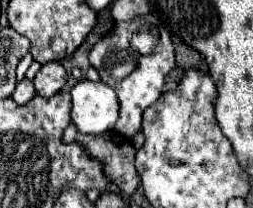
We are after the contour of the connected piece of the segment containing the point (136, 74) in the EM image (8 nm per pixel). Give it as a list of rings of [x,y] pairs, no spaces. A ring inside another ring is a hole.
[[[159,25],[159,41],[157,41],[155,51],[149,55],[141,55],[141,53],[129,49],[127,35],[123,35],[121,29],[115,29],[109,35],[105,35],[91,49],[89,61],[97,69],[97,73],[101,75],[101,81],[105,85],[113,87],[119,97],[121,109],[119,109],[119,119],[115,123],[115,131],[125,137],[133,137],[141,129],[143,111],[163,95],[165,77],[175,67],[175,53],[173,53],[173,43],[171,43],[169,31]]]

